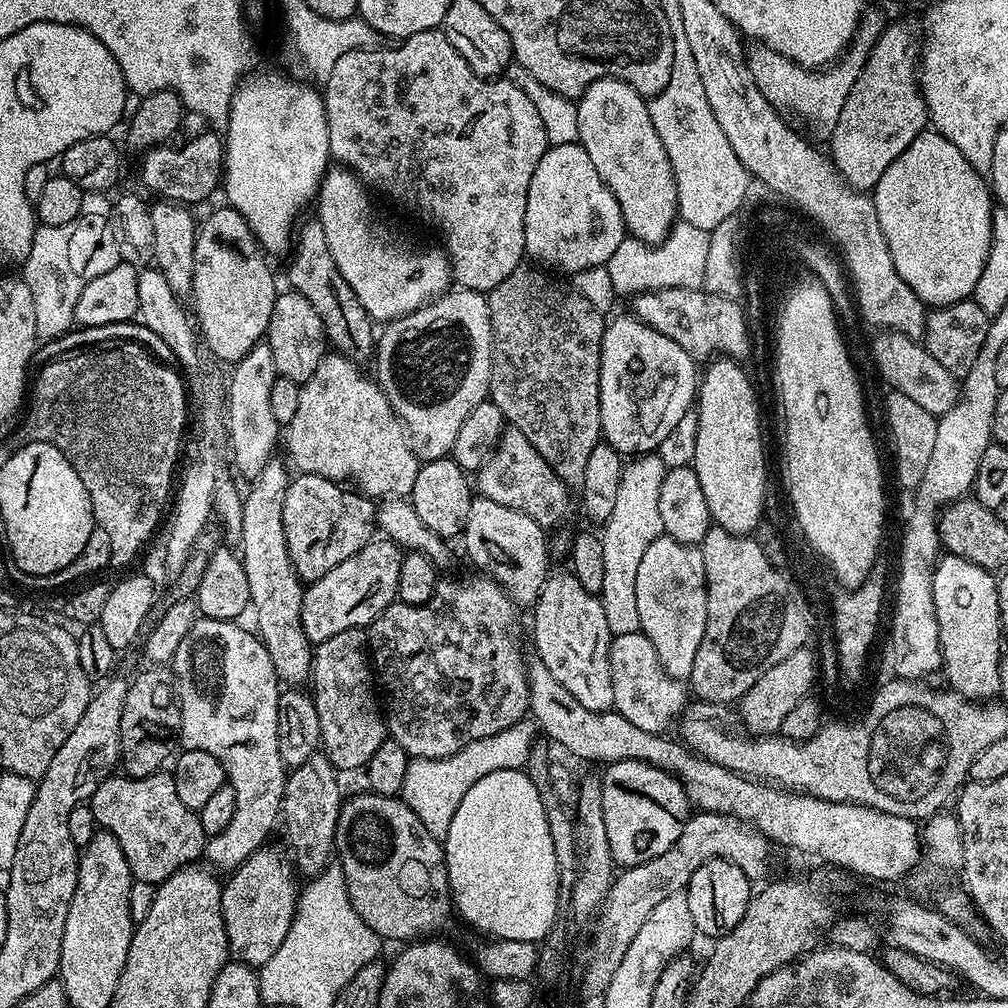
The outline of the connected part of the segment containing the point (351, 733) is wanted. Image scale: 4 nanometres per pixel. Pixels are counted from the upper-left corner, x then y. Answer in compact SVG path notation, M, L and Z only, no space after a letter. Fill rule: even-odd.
M351 628L317 645L310 678L314 682L312 696L318 710L323 755L340 772L367 767L375 751L388 738L385 715L376 706L378 694L367 633L363 629Z

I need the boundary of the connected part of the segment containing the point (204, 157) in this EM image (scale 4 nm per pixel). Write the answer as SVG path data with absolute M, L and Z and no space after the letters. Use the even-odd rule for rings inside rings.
M207 130L200 136L187 140L182 148L173 148L169 144L157 145L152 149L147 149L143 153L143 160L140 166L140 178L143 184L152 192L160 195L161 199L173 203L182 203L186 206L193 206L204 201L222 180L224 164L224 144L223 137L214 130Z

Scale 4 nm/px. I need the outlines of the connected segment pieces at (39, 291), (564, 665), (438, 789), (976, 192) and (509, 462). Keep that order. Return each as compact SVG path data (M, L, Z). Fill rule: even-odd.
M85 211L74 222L66 222L66 226L37 227L34 242L27 261L22 266L22 278L30 286L34 301L34 322L36 334L41 341L52 340L60 336L68 327L73 327L76 319L78 296L82 294L85 284L94 278L106 274L116 264L121 263L118 246L114 246L114 234L107 215L100 212Z
M570 570L564 572L553 571L549 575L544 589L539 598L536 599L532 612L532 640L536 643L535 655L546 662L546 670L586 706L591 712L613 711L616 699L614 698L614 682L610 674L610 646L612 645L612 632L606 624L605 611L601 597L595 592L586 590L582 582Z
M525 718L514 722L514 726L506 726L506 730L498 730L498 734L490 734L490 738L478 738L478 742L470 742L458 750L458 754L450 754L446 758L412 758L406 766L406 782L402 798L422 818L422 824L435 840L444 841L450 830L450 822L454 822L454 812L458 810L458 802L466 798L466 790L478 782L478 778L486 778L486 774L494 774L494 770L503 768L523 769L524 763L532 756L532 743L538 737L538 725L535 720Z
M935 130L920 132L918 138L886 166L886 174L878 178L871 198L878 210L878 226L882 226L890 258L894 258L894 270L902 274L902 282L918 294L925 306L957 304L975 293L992 245L994 197L989 181L970 166L954 142Z
M511 426L505 427L500 443L479 465L474 476L474 488L479 495L490 498L490 502L510 506L510 510L518 510L526 514L526 518L534 518L534 522L538 522L545 530L560 526L555 524L560 524L567 518L568 507L572 504L568 497L569 485L564 484L562 478L558 478L558 474L550 470L546 458L542 458L542 454L538 454L534 446L530 446L530 438L526 438L522 430Z

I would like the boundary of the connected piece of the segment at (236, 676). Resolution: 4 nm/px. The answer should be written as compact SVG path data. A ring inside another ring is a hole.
M196 619L194 626L190 626L190 634L182 638L170 665L180 706L179 747L214 754L214 758L222 762L226 783L234 786L234 798L238 798L230 826L226 826L222 834L211 837L204 846L207 863L224 874L235 872L250 854L269 843L268 835L282 816L286 779L286 769L278 754L278 698L282 681L259 635L252 630L247 632L242 625L235 620Z

